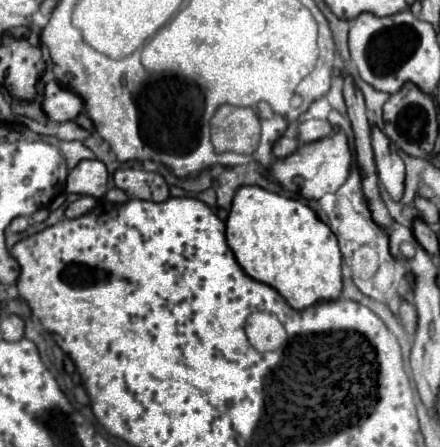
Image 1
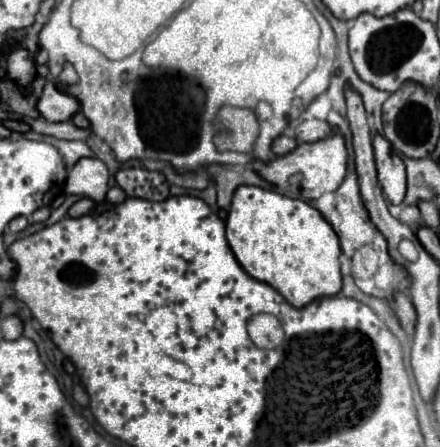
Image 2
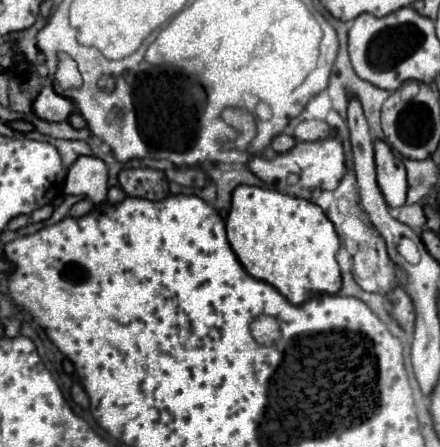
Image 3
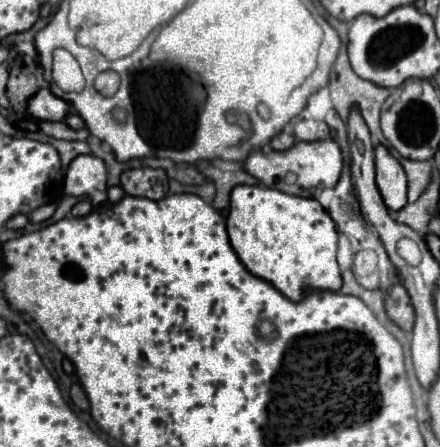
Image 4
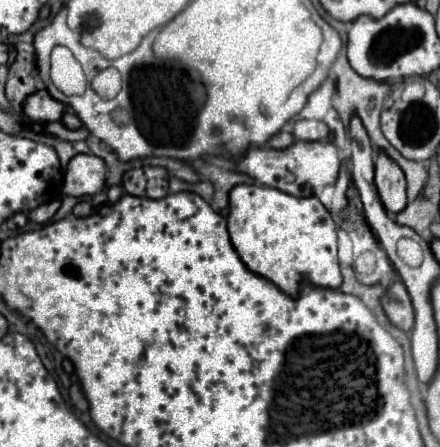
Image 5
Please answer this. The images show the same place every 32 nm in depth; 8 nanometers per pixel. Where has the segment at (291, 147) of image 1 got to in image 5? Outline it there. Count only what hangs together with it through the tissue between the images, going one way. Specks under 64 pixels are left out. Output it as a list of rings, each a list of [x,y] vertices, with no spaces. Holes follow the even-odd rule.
[[[282,130],[282,132],[278,132],[278,134],[274,134],[270,140],[268,140],[268,146],[270,148],[288,148],[290,144],[294,142],[294,138],[292,138],[292,134],[288,134],[286,130]]]

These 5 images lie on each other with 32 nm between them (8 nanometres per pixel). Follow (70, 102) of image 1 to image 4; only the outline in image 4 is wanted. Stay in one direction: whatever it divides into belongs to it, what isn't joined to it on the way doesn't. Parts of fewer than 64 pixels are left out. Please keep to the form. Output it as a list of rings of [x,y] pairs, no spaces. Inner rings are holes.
[[[48,88],[38,90],[30,100],[28,100],[28,114],[36,120],[50,120],[50,122],[60,122],[64,120],[68,112],[68,104],[56,96]]]

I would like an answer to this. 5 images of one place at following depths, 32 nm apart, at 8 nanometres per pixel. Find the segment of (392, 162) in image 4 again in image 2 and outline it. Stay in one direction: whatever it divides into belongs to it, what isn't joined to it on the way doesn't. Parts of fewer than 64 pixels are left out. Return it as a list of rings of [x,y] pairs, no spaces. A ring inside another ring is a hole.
[[[380,134],[374,136],[374,156],[382,192],[386,194],[388,202],[402,204],[406,194],[406,170],[402,158],[396,156],[392,144],[388,144],[388,140],[384,140]]]

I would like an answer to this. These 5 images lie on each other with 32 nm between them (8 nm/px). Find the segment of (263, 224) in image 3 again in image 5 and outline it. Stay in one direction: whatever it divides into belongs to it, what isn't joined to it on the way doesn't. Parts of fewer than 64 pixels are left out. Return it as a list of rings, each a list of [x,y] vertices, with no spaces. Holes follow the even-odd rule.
[[[240,184],[230,190],[229,208],[230,240],[252,272],[272,280],[288,296],[296,296],[304,282],[322,288],[338,288],[342,284],[336,224],[316,196],[296,198],[268,186]]]

